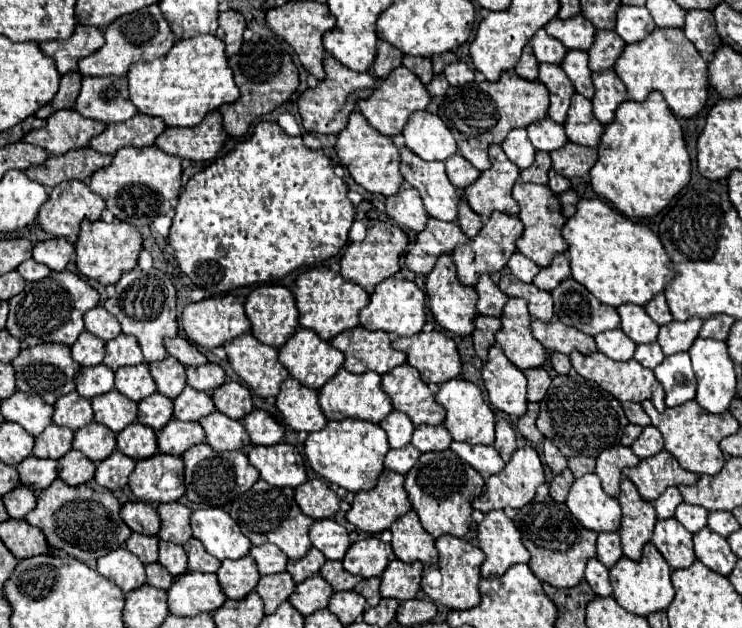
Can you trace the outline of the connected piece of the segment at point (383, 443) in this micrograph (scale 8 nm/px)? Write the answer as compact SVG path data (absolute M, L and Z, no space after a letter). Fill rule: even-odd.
M355 419L329 421L321 431L309 433L305 441L305 457L311 469L327 483L339 485L347 491L363 491L375 485L375 477L383 469L383 455L389 451L387 435L379 425Z

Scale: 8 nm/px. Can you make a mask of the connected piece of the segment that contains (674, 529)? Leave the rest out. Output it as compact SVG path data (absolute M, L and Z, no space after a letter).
M671 517L655 523L651 543L659 549L659 553L673 569L681 569L689 567L695 561L691 537L693 535L687 529L683 529L683 525L679 525L675 517Z

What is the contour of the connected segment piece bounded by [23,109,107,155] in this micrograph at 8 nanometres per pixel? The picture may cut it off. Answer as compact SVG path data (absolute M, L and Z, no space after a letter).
M73 109L55 111L43 129L29 131L23 141L43 147L51 155L63 155L69 149L81 149L89 145L89 139L99 135L107 125L95 119L87 119Z

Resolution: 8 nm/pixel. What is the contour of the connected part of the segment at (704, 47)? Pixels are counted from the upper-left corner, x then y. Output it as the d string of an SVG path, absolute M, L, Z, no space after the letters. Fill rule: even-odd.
M691 9L685 15L685 25L683 31L687 39L697 47L697 51L711 55L719 45L721 37L715 31L715 19L711 11L701 11L701 9ZM715 35L715 39L713 39Z

